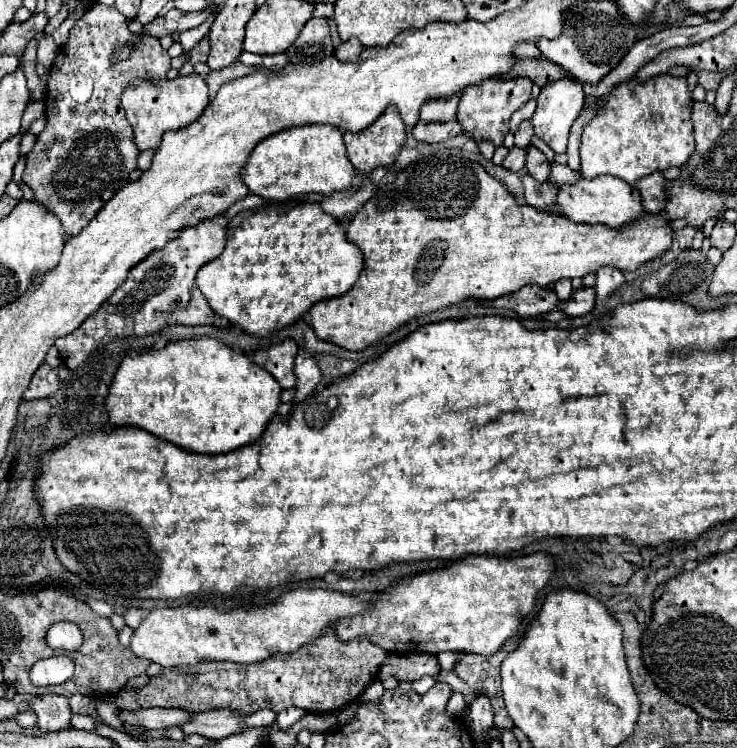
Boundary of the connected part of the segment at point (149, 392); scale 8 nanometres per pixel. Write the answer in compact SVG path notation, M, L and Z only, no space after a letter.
M194 338L170 342L160 350L128 352L114 376L106 398L110 426L138 426L166 442L198 454L222 454L242 444L252 444L264 432L280 404L282 388L264 368L248 356L234 352L216 338Z

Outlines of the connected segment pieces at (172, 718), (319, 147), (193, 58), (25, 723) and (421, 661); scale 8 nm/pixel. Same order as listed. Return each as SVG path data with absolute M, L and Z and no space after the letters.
M150 708L150 710L120 710L118 718L128 726L140 726L144 730L158 730L158 728L172 728L188 720L188 712L182 710L168 710L168 708Z
M328 124L312 126L294 126L262 140L246 164L240 170L242 182L248 186L250 194L256 194L264 200L288 200L290 196L320 192L332 194L338 190L350 188L354 166L346 156L346 146L342 132Z
M202 38L202 42L192 48L192 52L190 52L190 62L192 62L192 64L206 62L206 60L208 60L208 52L210 52L210 40Z
M32 710L18 712L18 714L16 714L16 722L18 722L22 728L34 728L34 726L36 726L36 714L34 714Z
M390 654L386 660L388 662L382 664L378 678L396 676L400 680L414 682L420 680L422 676L438 676L440 672L436 656L428 656L428 654L408 654L408 656Z

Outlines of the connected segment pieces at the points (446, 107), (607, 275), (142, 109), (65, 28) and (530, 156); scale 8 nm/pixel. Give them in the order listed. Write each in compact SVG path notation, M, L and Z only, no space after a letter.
M454 94L450 98L438 98L438 100L428 100L422 110L420 110L420 120L422 122L444 122L452 120L456 116L460 96Z
M604 266L596 272L596 304L604 304L606 298L624 282L624 274L616 268Z
M196 72L188 76L178 76L176 80L162 80L162 78L132 80L122 92L122 106L134 130L134 142L138 150L150 148L156 150L166 130L180 130L198 120L198 116L208 106L208 86L204 78Z
M66 18L54 32L52 32L52 38L54 38L54 42L56 42L56 46L64 46L66 44L66 40L68 40L68 32L70 32L70 28L74 26L74 18Z
M528 146L528 150L526 150L526 172L538 182L546 182L550 176L548 158L534 146Z

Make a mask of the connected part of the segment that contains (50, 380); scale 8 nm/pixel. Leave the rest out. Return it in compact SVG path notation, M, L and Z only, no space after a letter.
M42 364L32 376L32 382L24 392L24 400L40 400L54 394L58 390L58 382L58 370L50 368L48 364Z

